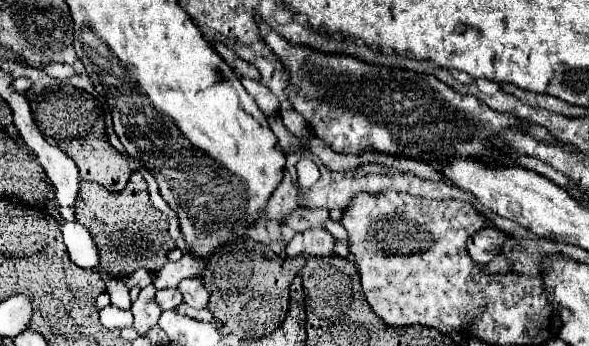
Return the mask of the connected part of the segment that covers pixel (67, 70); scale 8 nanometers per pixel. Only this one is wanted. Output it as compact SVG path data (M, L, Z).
M54 63L47 65L42 70L44 70L51 77L61 81L75 74L74 68L68 64Z

